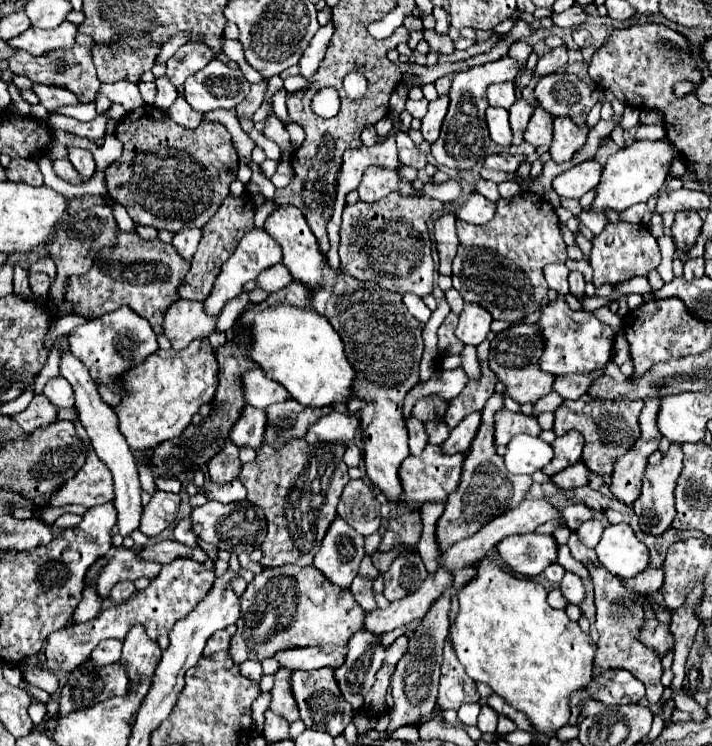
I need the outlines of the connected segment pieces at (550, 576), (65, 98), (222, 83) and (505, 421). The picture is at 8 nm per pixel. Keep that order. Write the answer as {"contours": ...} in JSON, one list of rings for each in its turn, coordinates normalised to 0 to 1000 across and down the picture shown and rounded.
{"contours":[[[[777,755],[777,760],[765,763],[765,773],[768,773],[768,779],[774,784],[785,784],[785,779],[791,776],[791,771],[794,771],[794,763],[785,755]]],[[[49,111],[46,114],[46,125],[55,130],[55,138],[66,146],[66,149],[74,149],[86,141],[105,141],[108,133],[105,127],[100,127],[100,122],[94,119],[83,119],[83,117],[66,117],[66,114],[58,114],[58,111]]],[[[296,82],[291,90],[263,103],[257,130],[282,151],[299,146],[327,146],[350,125],[350,109],[336,92],[324,92],[310,82]]],[[[704,548],[695,554],[695,597],[712,597],[729,580],[757,583],[760,572],[754,570],[751,559],[740,559],[732,554],[718,554]]]]}

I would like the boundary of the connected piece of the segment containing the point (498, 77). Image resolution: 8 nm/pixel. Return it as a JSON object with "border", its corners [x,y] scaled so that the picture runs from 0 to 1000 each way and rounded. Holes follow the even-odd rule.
{"border":[[[704,76],[698,82],[690,82],[690,84],[647,95],[636,103],[633,122],[631,122],[633,141],[631,141],[631,149],[625,154],[619,181],[605,194],[605,208],[614,213],[617,221],[625,221],[636,229],[662,229],[667,224],[667,232],[670,232],[676,227],[676,218],[684,210],[684,197],[690,192],[690,184],[684,181],[684,165],[678,160],[681,146],[687,141],[681,122],[690,111],[723,109],[729,95],[732,95],[732,87],[726,84],[726,79]],[[667,146],[670,146],[673,154],[667,154]]]}

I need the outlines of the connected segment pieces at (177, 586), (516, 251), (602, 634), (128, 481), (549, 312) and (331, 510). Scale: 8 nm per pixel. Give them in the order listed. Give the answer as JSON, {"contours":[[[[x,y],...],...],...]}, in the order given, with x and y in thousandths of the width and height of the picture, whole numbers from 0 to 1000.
{"contours":[[[[246,749],[243,755],[229,757],[226,768],[218,776],[212,776],[209,787],[190,795],[184,803],[178,803],[178,808],[153,811],[128,832],[105,835],[105,838],[97,838],[97,840],[88,840],[72,849],[63,857],[63,881],[66,881],[63,891],[72,899],[100,902],[105,894],[111,894],[128,881],[128,873],[136,867],[139,859],[153,857],[153,854],[173,859],[178,846],[190,835],[201,835],[212,857],[221,857],[223,851],[237,851],[246,832],[268,822],[268,816],[274,816],[274,808],[279,808],[279,803],[291,798],[299,776],[302,776],[302,765],[291,763],[285,755],[277,755],[271,749]]],[[[729,259],[718,267],[698,267],[695,291],[684,302],[642,299],[645,334],[636,347],[636,387],[642,387],[653,406],[670,406],[684,414],[692,428],[726,430],[740,420],[749,420],[760,412],[763,398],[768,395],[768,377],[763,374],[763,358],[768,353],[794,353],[796,331],[785,312],[785,294],[779,280],[760,264],[749,259]]],[[[824,760],[833,776],[836,787],[836,814],[838,814],[838,846],[841,846],[841,862],[838,862],[838,875],[836,875],[836,899],[855,899],[855,897],[881,897],[886,899],[903,918],[906,918],[906,937],[920,945],[926,942],[931,932],[931,918],[928,918],[928,883],[909,867],[903,867],[892,851],[897,840],[903,838],[903,816],[897,808],[886,803],[892,798],[889,792],[881,792],[875,787],[875,776],[864,776],[855,765],[847,765],[844,760]]],[[[91,468],[83,484],[83,500],[86,505],[91,505],[103,524],[105,524],[105,546],[111,551],[111,562],[117,567],[117,572],[122,575],[128,594],[133,599],[136,613],[153,626],[153,631],[159,634],[159,645],[162,645],[162,682],[164,682],[164,706],[170,717],[184,717],[192,706],[195,706],[195,696],[198,696],[198,650],[195,650],[195,639],[192,639],[192,629],[190,629],[190,613],[184,607],[184,602],[178,599],[178,591],[173,591],[170,578],[164,575],[164,564],[162,564],[162,554],[159,548],[142,538],[136,519],[122,497],[122,492],[97,471]]],[[[785,398],[774,403],[754,430],[763,452],[763,476],[757,479],[757,489],[763,497],[774,503],[794,500],[830,500],[836,495],[847,495],[858,481],[858,465],[864,457],[864,446],[855,436],[844,433],[833,420],[824,417],[802,417],[799,409]]],[[[409,588],[397,599],[389,599],[389,602],[378,594],[369,594],[361,602],[358,618],[341,621],[338,634],[336,634],[336,645],[347,655],[347,669],[353,674],[364,674],[369,680],[372,696],[375,696],[375,720],[367,731],[369,747],[364,752],[369,760],[397,760],[403,755],[414,755],[423,760],[440,757],[440,747],[445,744],[451,725],[454,725],[465,698],[471,696],[471,680],[476,674],[476,664],[490,645],[482,607],[485,607],[482,594],[434,597],[426,588]]]]}

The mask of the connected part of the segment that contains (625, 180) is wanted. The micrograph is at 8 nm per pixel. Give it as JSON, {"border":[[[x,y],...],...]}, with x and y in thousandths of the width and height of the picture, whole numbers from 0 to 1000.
{"border":[[[892,186],[886,194],[869,200],[864,208],[858,208],[850,218],[844,243],[838,248],[838,264],[833,269],[833,283],[847,286],[850,280],[861,283],[878,283],[881,277],[892,272],[906,272],[912,264],[923,261],[931,253],[931,245],[937,245],[942,216],[954,208],[945,192],[940,186],[926,189],[909,189],[909,186]]]}

